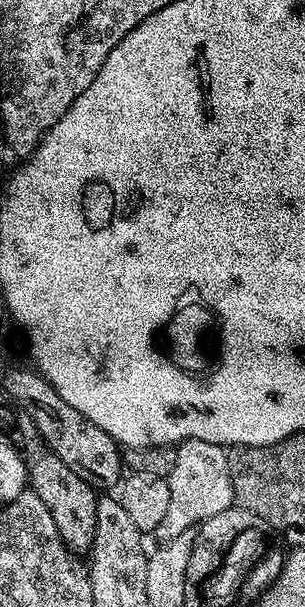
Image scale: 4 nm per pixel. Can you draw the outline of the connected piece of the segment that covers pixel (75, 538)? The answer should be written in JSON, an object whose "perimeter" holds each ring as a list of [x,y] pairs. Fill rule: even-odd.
{"perimeter":[[[41,453],[33,462],[36,463],[30,466],[30,488],[39,496],[42,504],[50,508],[50,516],[54,516],[54,524],[58,524],[62,540],[73,552],[91,551],[96,531],[97,491],[78,472],[67,467],[56,453]]]}

